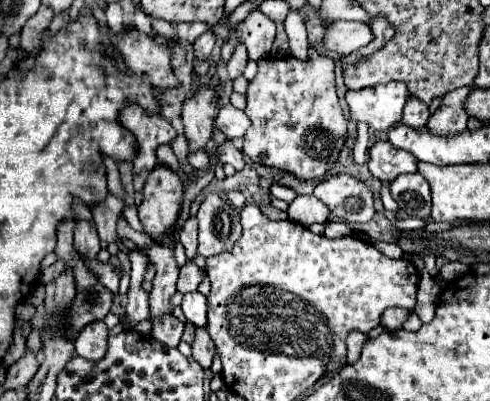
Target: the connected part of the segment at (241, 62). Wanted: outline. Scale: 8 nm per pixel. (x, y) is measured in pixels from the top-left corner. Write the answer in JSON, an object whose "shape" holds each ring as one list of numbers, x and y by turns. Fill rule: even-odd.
{"shape":[[237,43,237,45,235,45,235,53,233,53,231,61,227,63,229,77,231,77,231,79,239,77,239,75,243,73,243,69,245,69,247,61,249,61,249,57,247,57,247,49,245,49,245,45,243,45,243,43]]}

